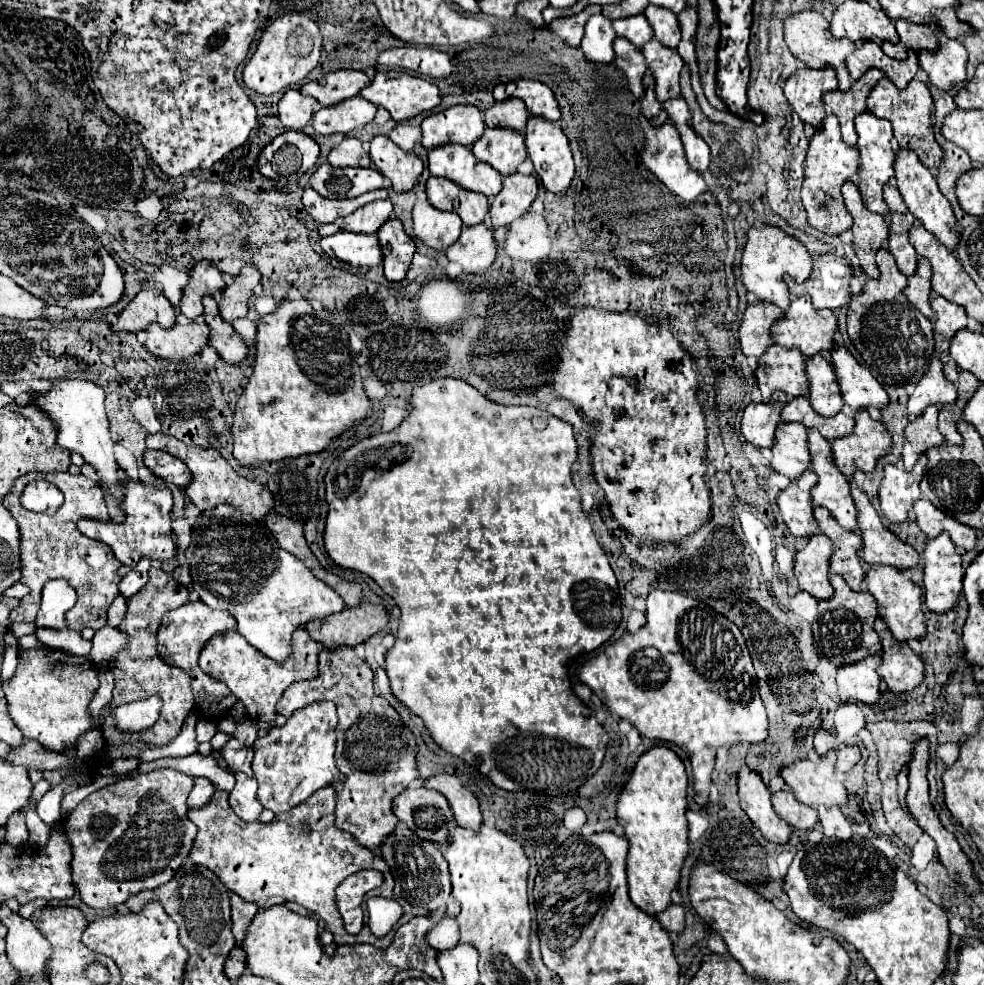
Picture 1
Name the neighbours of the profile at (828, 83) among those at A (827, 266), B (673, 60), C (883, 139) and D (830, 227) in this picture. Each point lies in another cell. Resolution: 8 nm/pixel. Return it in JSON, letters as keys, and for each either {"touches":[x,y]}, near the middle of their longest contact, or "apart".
{"A":"apart","B":"apart","C":"apart","D":{"touches":[822,122]}}

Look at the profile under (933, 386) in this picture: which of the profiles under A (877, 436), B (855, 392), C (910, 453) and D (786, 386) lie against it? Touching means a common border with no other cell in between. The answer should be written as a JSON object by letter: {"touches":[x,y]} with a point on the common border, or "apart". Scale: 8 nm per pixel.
{"A":"apart","B":"apart","C":{"touches":[925,410]},"D":"apart"}

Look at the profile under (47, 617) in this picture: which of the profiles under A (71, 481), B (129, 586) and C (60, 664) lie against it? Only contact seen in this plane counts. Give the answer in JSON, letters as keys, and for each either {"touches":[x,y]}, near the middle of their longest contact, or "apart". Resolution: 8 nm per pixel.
{"A":{"touches":[71,587]},"B":"apart","C":"apart"}

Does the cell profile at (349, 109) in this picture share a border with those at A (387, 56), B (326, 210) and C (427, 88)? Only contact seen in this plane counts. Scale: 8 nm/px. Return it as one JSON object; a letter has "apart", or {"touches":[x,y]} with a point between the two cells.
{"A":"apart","B":"apart","C":{"touches":[368,99]}}

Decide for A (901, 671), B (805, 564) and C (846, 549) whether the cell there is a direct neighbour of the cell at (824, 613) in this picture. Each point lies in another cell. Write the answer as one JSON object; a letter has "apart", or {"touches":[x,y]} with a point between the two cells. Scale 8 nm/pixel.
{"A":{"touches":[878,635]},"B":{"touches":[833,588]},"C":{"touches":[854,589]}}

